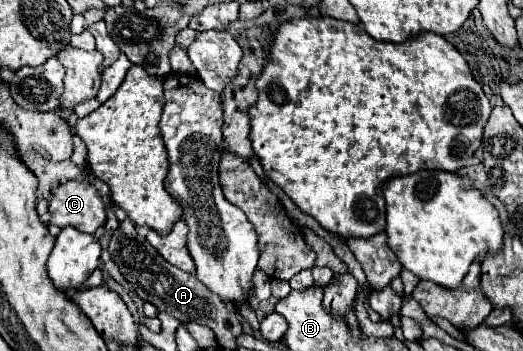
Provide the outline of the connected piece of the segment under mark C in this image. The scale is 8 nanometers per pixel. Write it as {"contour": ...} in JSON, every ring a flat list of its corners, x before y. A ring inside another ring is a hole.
{"contour":[[62,182,50,196,50,224,58,228,74,226,94,234,106,222,106,212,98,190,90,182]]}

